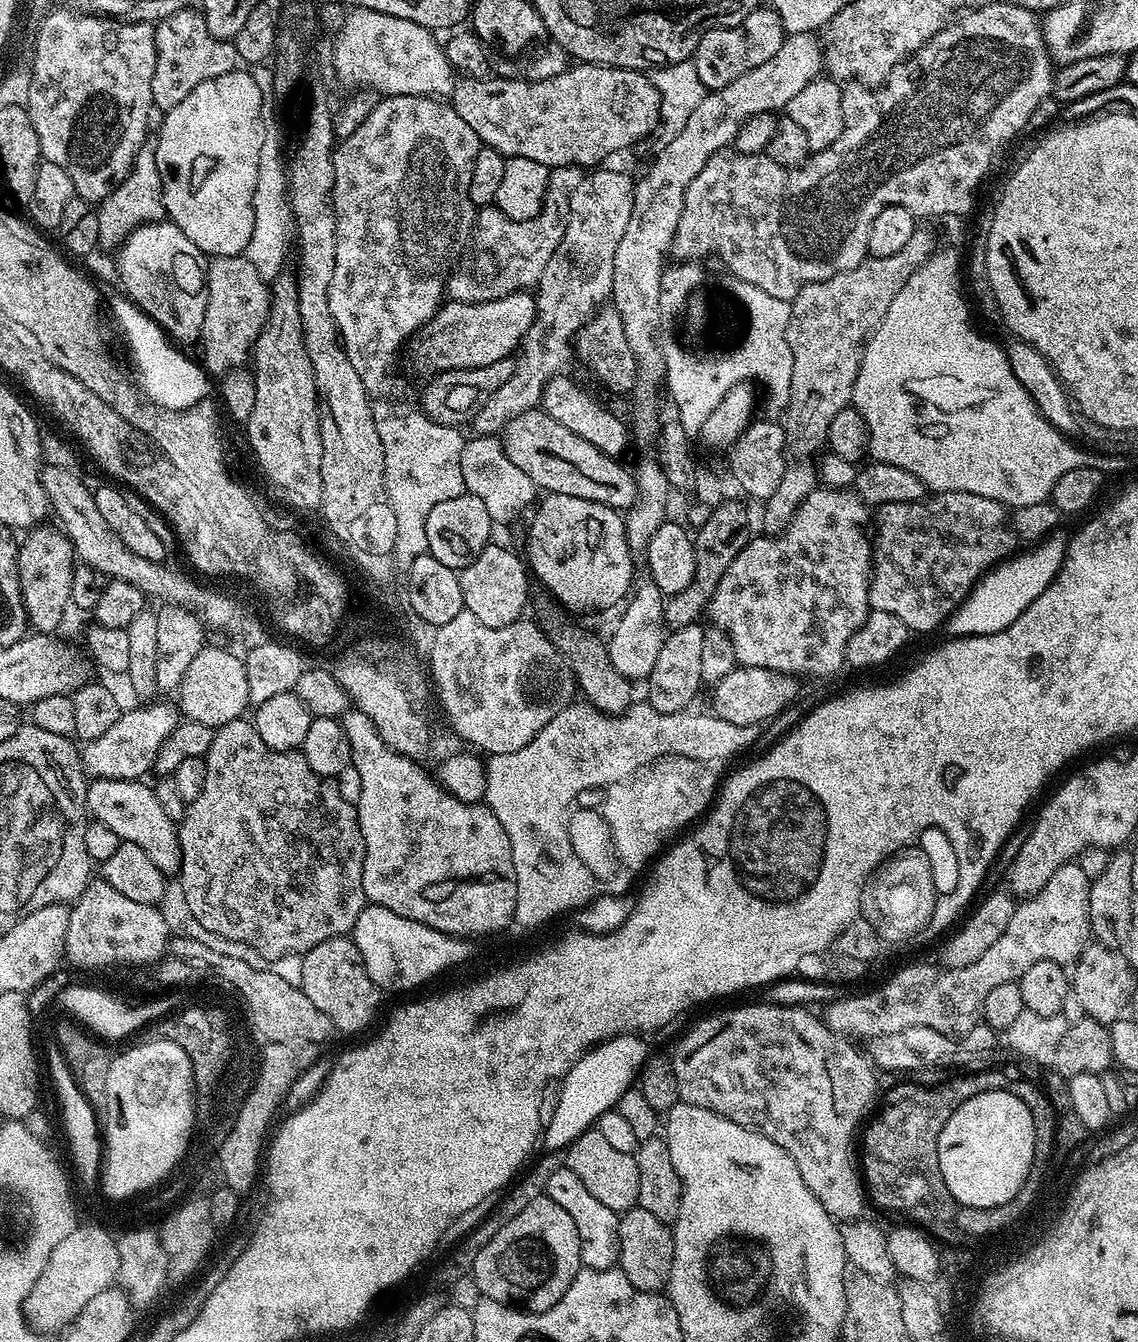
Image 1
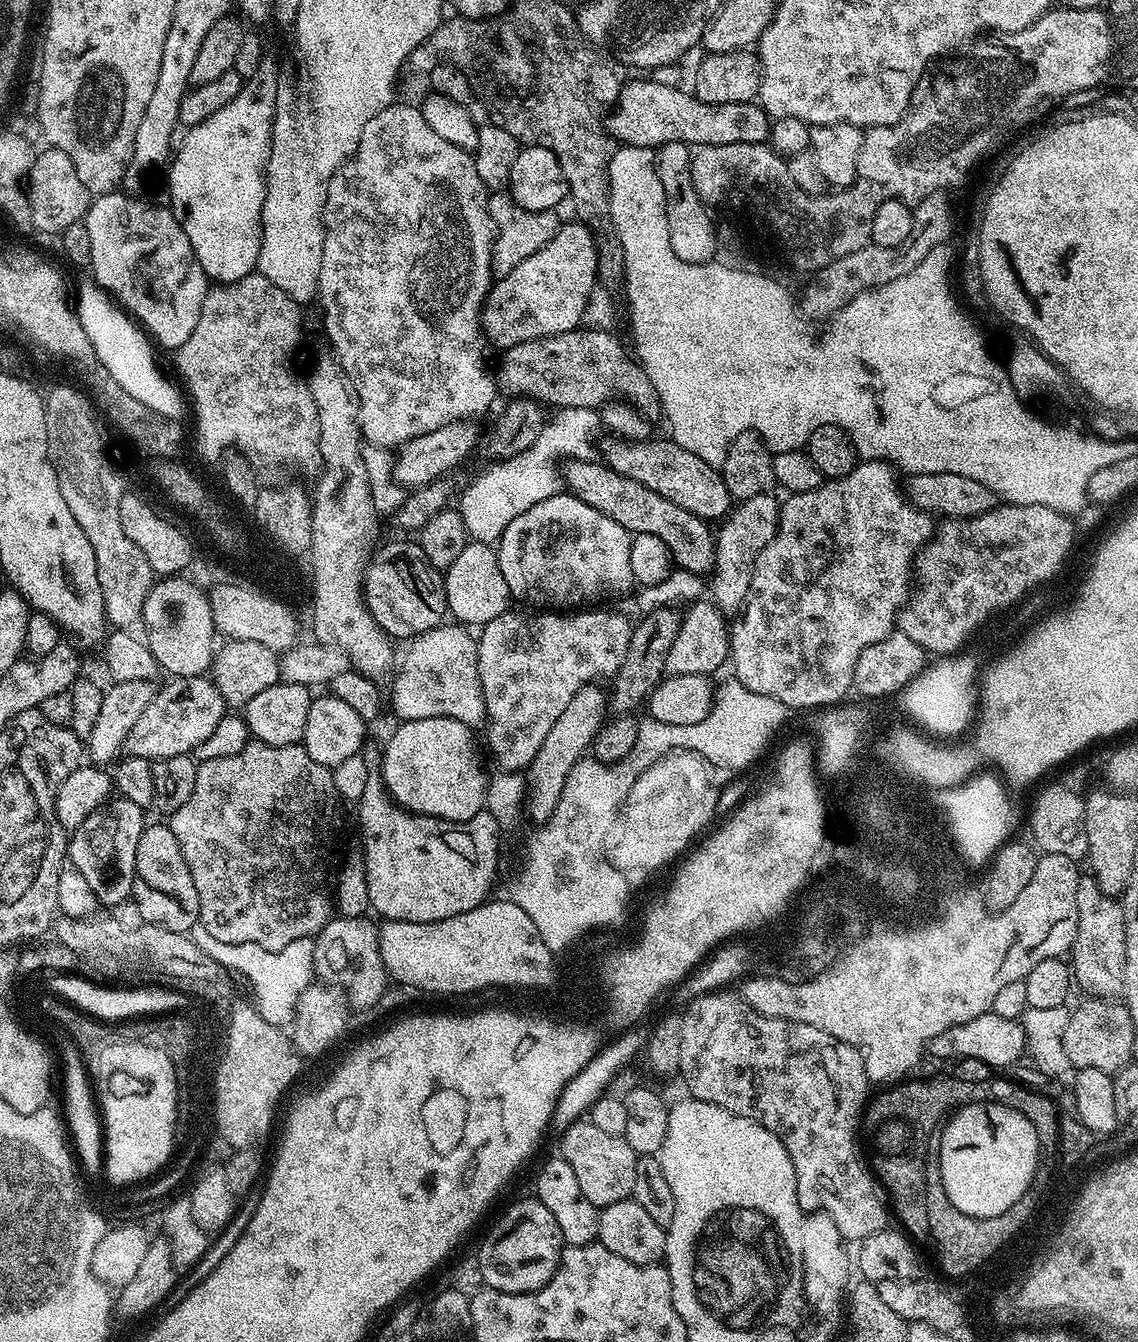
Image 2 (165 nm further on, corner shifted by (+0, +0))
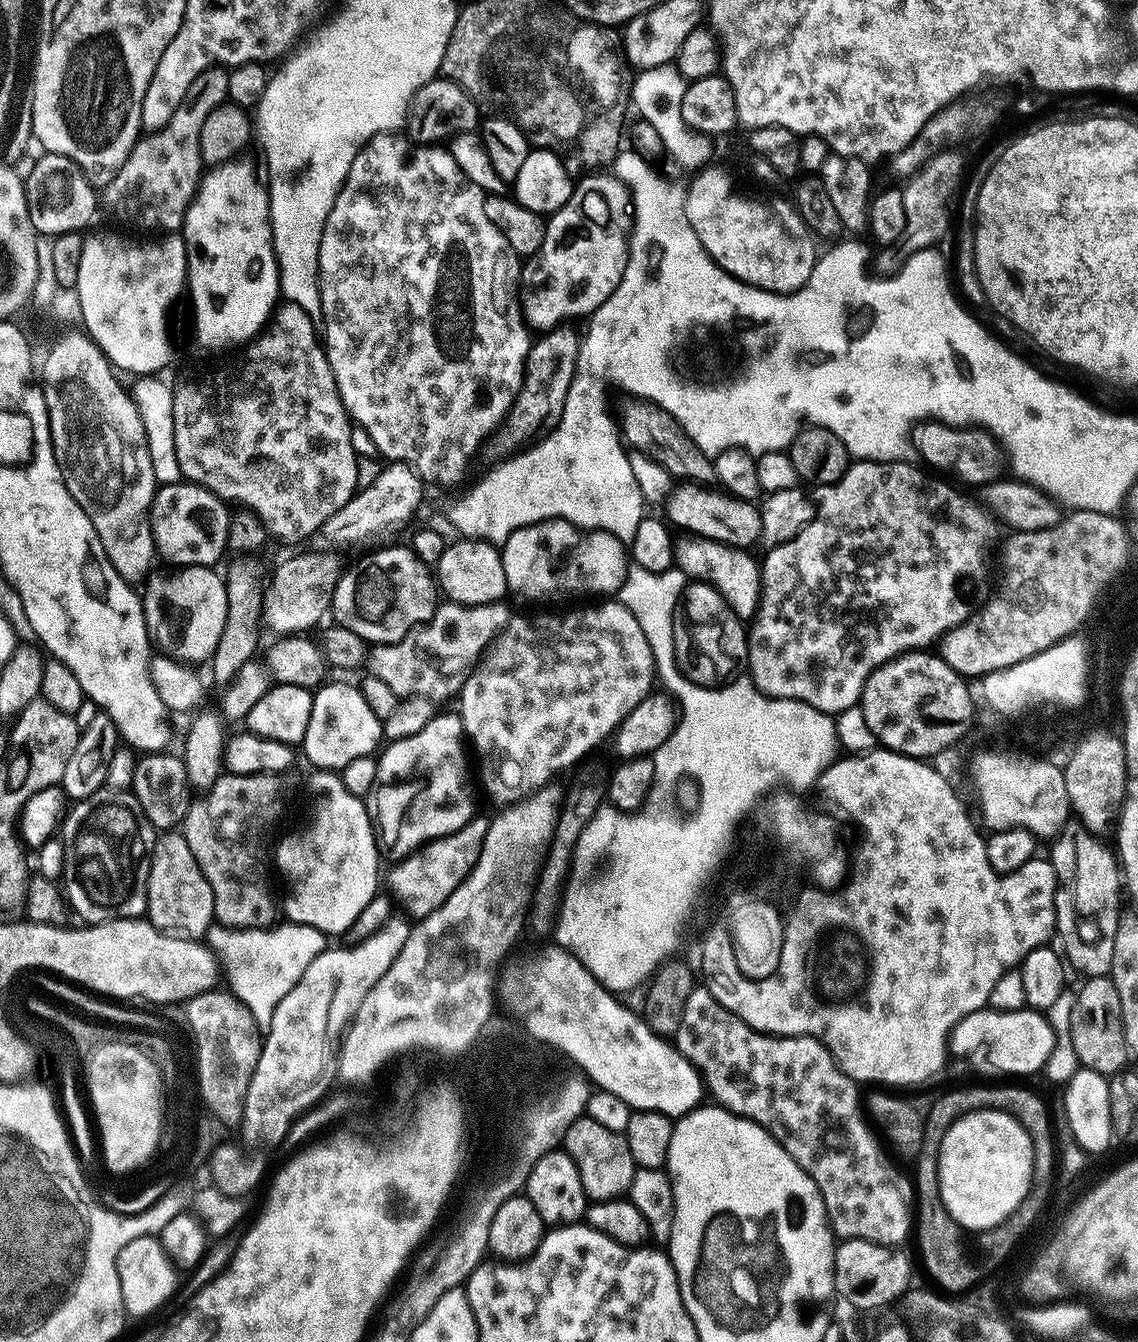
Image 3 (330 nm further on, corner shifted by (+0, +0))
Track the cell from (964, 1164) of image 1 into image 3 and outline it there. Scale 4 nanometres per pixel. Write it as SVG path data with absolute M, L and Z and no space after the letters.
M971 1112L942 1138L940 1193L946 1210L973 1232L997 1228L1028 1196L1032 1186L1032 1140L1011 1112Z

